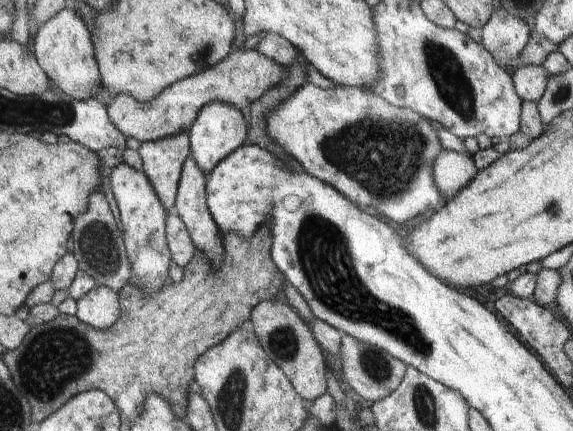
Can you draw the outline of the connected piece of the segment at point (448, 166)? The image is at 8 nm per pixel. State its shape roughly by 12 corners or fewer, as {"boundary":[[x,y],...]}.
{"boundary":[[442,149],[432,176],[443,204],[479,171],[466,153]]}

